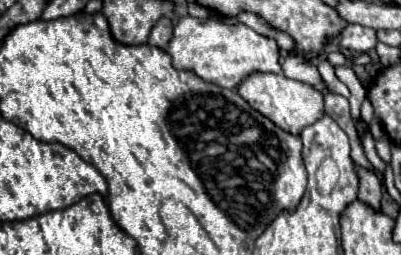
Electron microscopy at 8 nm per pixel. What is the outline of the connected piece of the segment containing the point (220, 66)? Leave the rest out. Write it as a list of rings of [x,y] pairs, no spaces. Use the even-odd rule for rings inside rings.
[[[185,16],[175,26],[175,36],[167,46],[177,70],[193,70],[199,78],[217,86],[237,90],[237,86],[253,72],[281,74],[279,46],[273,38],[257,34],[245,24],[223,24],[219,20],[199,20]]]

